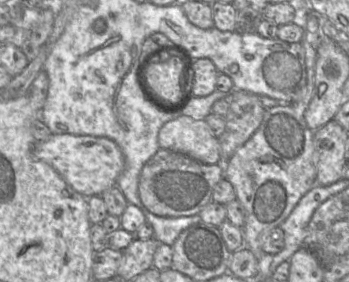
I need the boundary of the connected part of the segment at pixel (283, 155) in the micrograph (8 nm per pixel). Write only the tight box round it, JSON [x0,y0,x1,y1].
[223,31,317,264]

